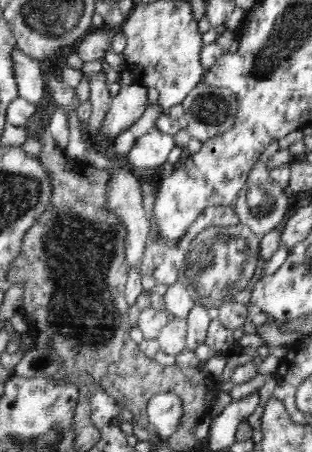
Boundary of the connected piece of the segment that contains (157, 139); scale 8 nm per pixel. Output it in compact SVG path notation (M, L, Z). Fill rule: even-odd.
M156 127L151 128L145 135L135 139L125 162L134 170L161 167L167 161L174 145L174 136L163 133Z

